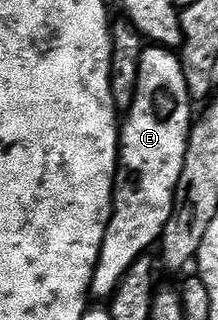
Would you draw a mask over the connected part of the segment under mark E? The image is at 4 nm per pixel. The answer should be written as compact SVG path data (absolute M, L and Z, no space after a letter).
M146 45L139 60L135 100L124 115L119 130L119 165L113 185L113 215L105 225L103 248L89 285L94 299L112 299L123 276L137 258L156 247L167 220L173 215L175 188L187 156L189 130L195 121L195 106L187 92L180 57L174 51Z

